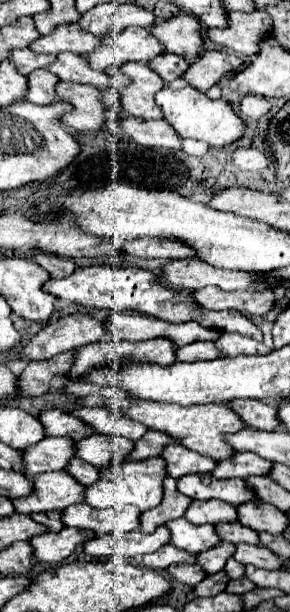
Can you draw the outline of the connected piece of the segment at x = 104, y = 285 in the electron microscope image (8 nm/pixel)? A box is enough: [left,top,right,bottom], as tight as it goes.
[44,264,262,340]

